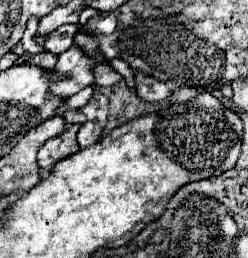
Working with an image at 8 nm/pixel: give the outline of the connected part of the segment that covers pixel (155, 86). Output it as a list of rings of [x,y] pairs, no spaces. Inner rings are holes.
[[[135,72],[133,76],[135,76],[135,88],[137,88],[139,98],[147,102],[163,102],[169,98],[171,90],[167,88],[165,82],[159,82],[157,78],[151,78],[143,72]]]

